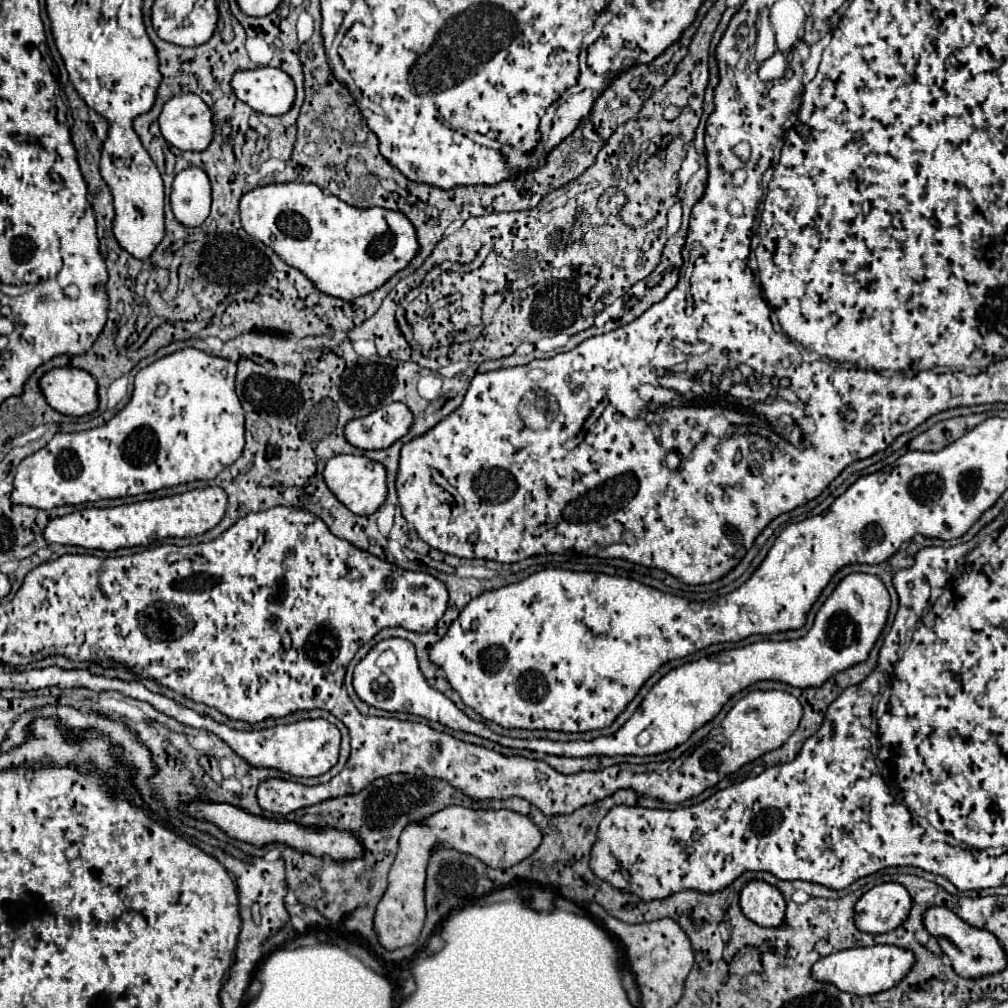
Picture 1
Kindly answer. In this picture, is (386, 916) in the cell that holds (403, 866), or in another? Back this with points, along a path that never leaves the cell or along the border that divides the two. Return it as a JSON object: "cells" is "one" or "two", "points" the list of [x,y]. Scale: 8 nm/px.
{"cells":"one","points":[[393,891]]}

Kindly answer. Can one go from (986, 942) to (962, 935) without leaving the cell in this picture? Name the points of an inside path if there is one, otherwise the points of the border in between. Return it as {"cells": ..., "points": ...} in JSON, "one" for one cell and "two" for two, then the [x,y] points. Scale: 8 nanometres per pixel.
{"cells":"one","points":[[984,939]]}

